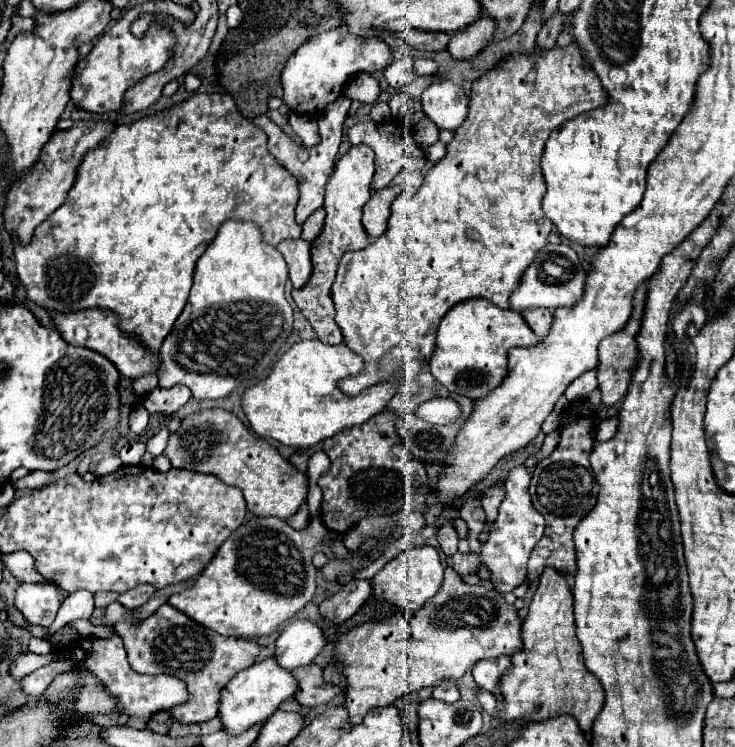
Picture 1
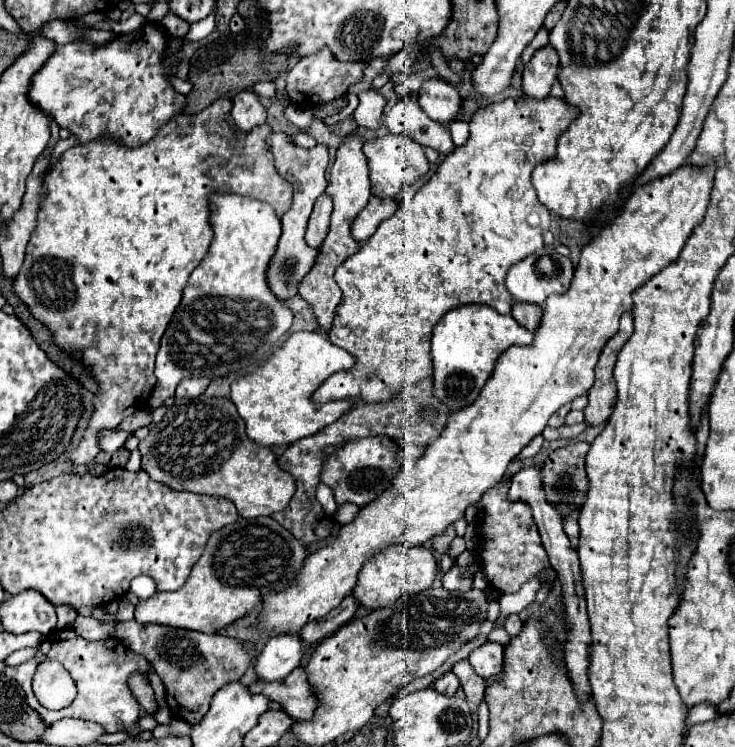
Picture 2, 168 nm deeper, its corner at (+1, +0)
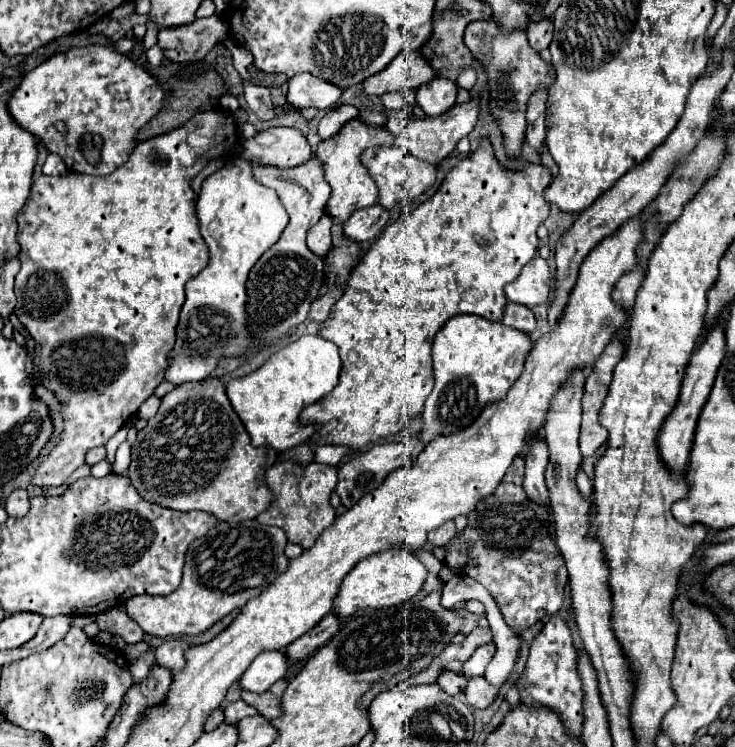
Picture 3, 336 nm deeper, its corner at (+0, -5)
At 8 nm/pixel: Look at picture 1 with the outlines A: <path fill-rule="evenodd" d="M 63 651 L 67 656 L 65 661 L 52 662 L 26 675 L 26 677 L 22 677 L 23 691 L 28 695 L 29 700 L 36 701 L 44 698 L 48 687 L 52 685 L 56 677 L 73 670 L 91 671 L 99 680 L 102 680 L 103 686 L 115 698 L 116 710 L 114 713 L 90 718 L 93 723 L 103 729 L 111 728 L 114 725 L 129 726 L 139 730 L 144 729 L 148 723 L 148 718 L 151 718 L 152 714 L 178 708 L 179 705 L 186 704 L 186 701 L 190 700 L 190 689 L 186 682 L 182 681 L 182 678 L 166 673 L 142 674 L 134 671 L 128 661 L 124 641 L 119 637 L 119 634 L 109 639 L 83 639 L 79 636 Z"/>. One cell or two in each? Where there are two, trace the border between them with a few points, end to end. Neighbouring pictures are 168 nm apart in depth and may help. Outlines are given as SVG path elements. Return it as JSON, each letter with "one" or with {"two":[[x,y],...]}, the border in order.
{"A":"one"}

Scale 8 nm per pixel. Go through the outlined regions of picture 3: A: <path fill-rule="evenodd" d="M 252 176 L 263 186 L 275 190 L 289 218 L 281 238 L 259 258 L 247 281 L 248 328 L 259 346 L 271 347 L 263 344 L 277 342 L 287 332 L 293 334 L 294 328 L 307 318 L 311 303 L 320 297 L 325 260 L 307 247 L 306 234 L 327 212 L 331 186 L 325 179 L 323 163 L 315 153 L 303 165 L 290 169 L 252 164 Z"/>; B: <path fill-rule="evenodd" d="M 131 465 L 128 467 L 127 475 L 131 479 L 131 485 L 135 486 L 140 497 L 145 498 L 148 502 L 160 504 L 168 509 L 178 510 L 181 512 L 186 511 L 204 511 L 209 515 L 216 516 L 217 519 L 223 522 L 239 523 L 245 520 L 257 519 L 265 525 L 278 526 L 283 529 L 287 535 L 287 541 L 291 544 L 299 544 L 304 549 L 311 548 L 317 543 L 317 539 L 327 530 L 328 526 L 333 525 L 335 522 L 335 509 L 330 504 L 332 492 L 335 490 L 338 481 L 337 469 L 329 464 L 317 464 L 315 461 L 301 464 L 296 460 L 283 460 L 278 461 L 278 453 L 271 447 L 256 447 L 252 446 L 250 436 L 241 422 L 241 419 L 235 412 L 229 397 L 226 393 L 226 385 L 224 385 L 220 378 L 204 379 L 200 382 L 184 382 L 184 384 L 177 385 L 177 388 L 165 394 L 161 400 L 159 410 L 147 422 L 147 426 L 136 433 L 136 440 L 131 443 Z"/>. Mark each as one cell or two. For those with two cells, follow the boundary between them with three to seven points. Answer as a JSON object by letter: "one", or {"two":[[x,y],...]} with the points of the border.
{"A":"one","B":{"two":[[277,460],[263,474],[267,487],[271,491],[272,498],[257,518]]}}

